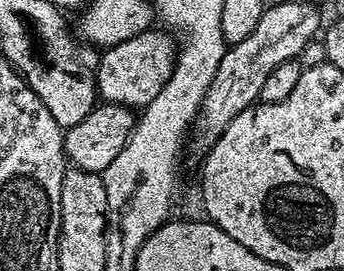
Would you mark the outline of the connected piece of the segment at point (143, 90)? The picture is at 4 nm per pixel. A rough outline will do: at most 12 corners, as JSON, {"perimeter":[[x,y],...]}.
{"perimeter":[[151,28],[101,51],[96,94],[144,108],[168,84],[176,42]]}

